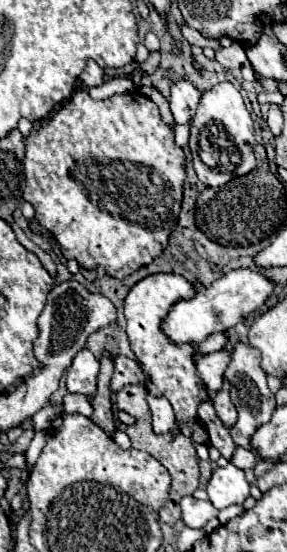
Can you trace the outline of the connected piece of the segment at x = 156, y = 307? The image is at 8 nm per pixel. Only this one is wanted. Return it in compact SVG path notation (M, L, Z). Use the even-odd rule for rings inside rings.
M156 273L136 283L124 301L130 349L134 351L136 361L146 375L146 389L154 397L166 397L170 401L176 413L174 431L188 431L192 421L196 419L198 405L210 399L204 381L200 379L200 375L196 375L196 345L172 343L162 331L162 321L168 315L170 307L182 299L192 299L192 295L196 295L196 287L188 283L182 275Z

